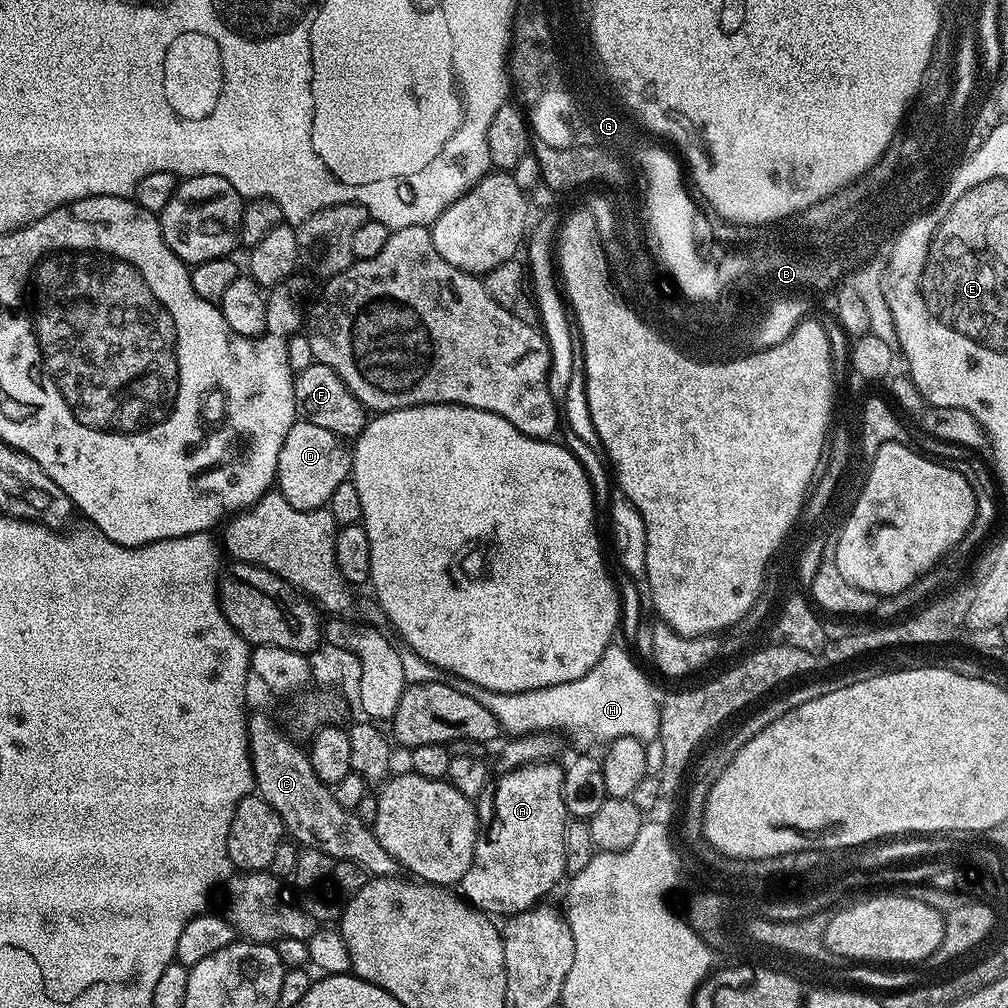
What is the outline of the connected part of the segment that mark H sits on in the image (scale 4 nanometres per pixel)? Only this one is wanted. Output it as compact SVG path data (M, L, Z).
M609 644L602 658L598 658L598 662L589 672L582 674L582 678L538 690L495 692L453 675L449 675L446 682L461 694L474 698L474 702L486 706L486 710L490 710L490 714L494 714L500 723L501 729L505 733L512 732L508 734L513 737L549 734L557 728L584 744L596 744L599 740L611 742L618 738L636 738L636 716L640 700L648 698L640 694L652 694L644 682L649 673L637 663L628 648L619 648L618 644Z

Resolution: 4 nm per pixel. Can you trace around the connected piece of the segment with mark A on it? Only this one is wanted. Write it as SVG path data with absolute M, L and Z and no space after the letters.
M544 763L524 764L520 768L504 772L496 784L496 793L492 796L492 825L485 836L483 833L477 839L476 856L458 885L463 899L485 914L500 915L500 918L522 914L527 908L534 908L541 903L547 897L544 895L560 879L565 879L564 867L568 864L568 822L570 823L563 796L565 769L561 765Z

